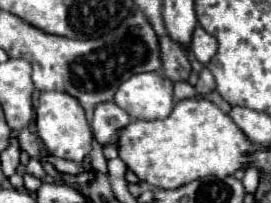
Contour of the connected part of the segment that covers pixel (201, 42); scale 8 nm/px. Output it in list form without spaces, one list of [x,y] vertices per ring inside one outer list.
[[[197,26],[191,40],[191,52],[199,62],[207,64],[217,52],[217,40],[211,34],[207,34],[201,26]]]

